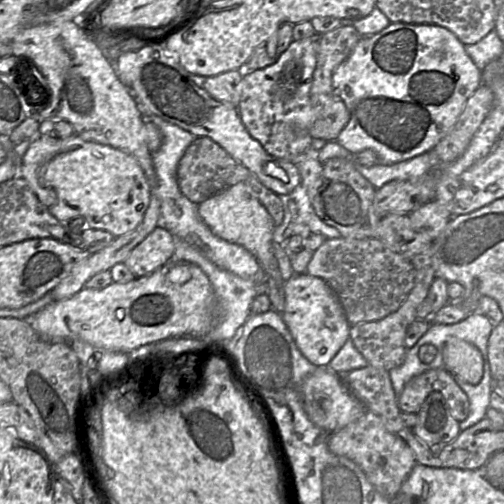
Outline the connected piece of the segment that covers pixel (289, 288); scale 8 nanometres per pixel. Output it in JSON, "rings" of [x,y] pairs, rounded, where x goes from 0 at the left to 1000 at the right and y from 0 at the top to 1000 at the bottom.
{"rings":[[[585,544],[563,569],[565,613],[558,623],[591,692],[625,726],[651,726],[694,671],[694,641],[659,571],[641,554]]]}

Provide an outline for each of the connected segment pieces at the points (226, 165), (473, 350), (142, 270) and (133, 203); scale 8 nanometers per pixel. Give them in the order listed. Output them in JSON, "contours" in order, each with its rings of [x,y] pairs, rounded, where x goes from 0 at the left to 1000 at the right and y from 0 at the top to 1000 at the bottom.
{"contours":[[[[391,272],[373,290],[353,325],[351,357],[361,385],[387,405],[395,405],[470,363],[488,363],[508,383],[514,399],[540,429],[546,448],[556,446],[562,438],[563,419],[556,391],[520,365],[502,341],[468,319],[446,296],[415,272]]],[[[897,669],[879,690],[881,726],[891,740],[937,764],[948,762],[960,742],[954,698],[938,683]]],[[[310,450],[246,518],[270,550],[296,546],[345,510],[349,476],[325,452]]],[[[75,266],[40,321],[36,349],[60,367],[83,405],[121,440],[167,433],[171,450],[238,470],[282,440],[298,397],[298,367],[272,315],[214,288],[169,280],[155,268],[115,276]]]]}

